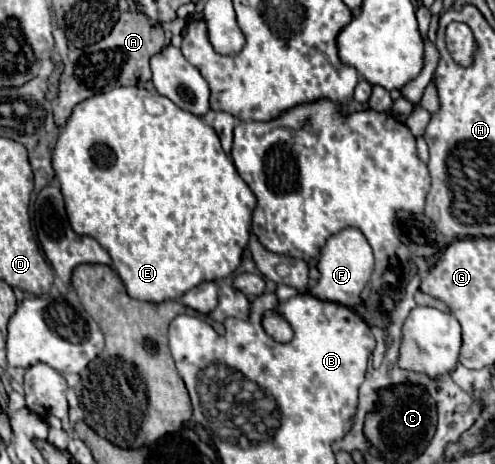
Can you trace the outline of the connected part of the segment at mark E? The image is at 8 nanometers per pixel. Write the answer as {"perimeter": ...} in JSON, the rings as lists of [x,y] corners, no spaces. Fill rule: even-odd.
{"perimeter":[[[116,87],[108,93],[94,95],[82,101],[80,105],[76,105],[76,109],[72,111],[68,123],[64,125],[58,137],[58,143],[52,155],[52,165],[56,171],[56,179],[60,181],[60,189],[64,195],[66,213],[68,213],[72,229],[78,235],[94,237],[108,251],[108,255],[112,257],[112,265],[116,273],[120,275],[120,279],[124,281],[124,287],[130,297],[140,301],[150,301],[150,303],[162,303],[170,299],[180,299],[188,289],[200,285],[200,281],[220,281],[230,277],[236,271],[236,267],[242,263],[242,253],[248,247],[248,237],[252,227],[252,209],[256,209],[256,195],[252,193],[252,189],[248,189],[248,185],[244,185],[242,177],[236,173],[232,159],[224,153],[220,139],[210,125],[206,125],[200,117],[184,109],[178,109],[170,99],[162,95],[154,95],[154,93],[152,93],[152,99],[156,99],[164,107],[164,111],[160,115],[150,115],[144,103],[148,95],[150,93],[140,87]]]}

